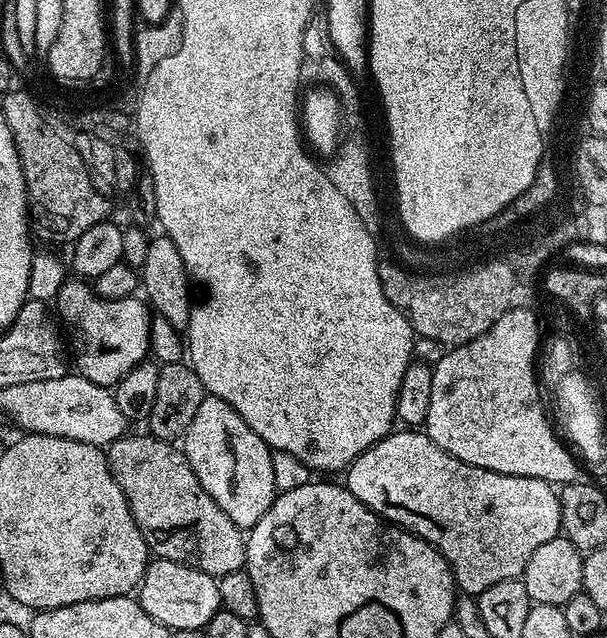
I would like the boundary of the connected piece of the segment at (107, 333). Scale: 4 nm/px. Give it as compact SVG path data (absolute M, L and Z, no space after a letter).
M69 279L58 291L55 305L56 316L62 322L66 321L63 329L71 342L72 352L77 352L76 372L91 379L91 383L106 387L117 385L119 379L123 379L123 375L131 371L131 367L150 356L151 309L140 296L103 299L88 280Z

